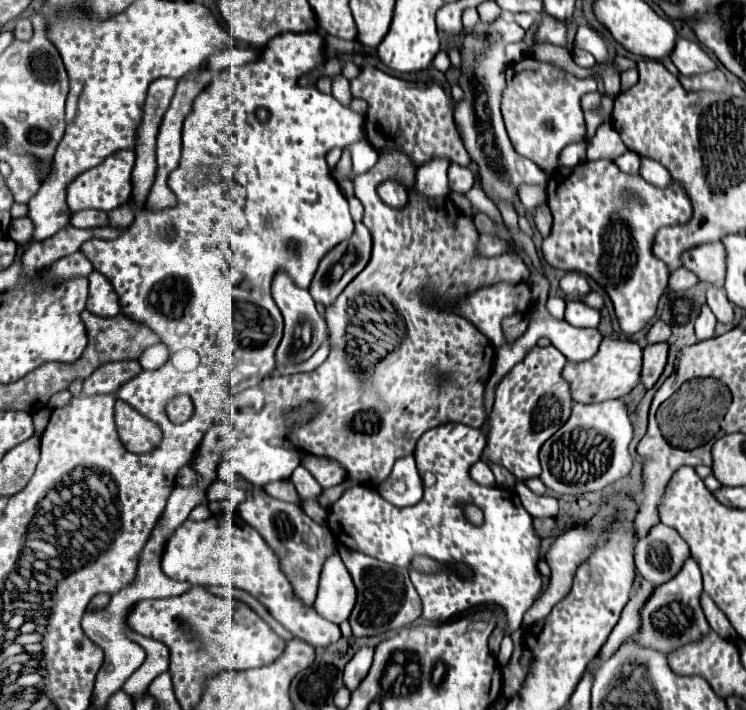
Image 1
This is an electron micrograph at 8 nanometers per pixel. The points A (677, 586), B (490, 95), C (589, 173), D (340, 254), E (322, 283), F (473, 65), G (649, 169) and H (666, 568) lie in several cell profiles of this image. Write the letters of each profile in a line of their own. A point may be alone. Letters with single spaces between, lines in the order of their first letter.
A
B F
C
D E
G
H

